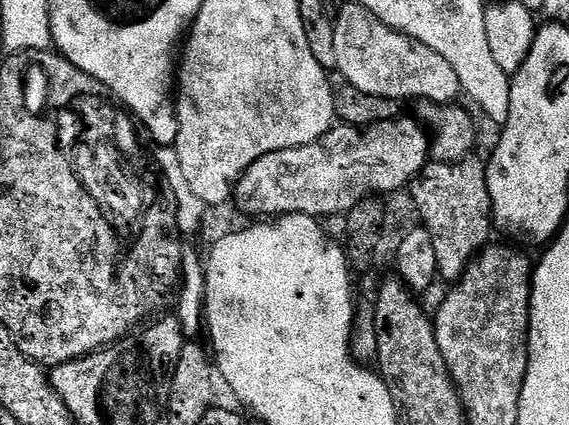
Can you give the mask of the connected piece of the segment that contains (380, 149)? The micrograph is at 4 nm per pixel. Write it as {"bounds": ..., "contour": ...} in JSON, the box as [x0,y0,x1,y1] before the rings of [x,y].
{"bounds":[234,115,430,219],"contour":[[[401,115],[395,121],[383,121],[377,125],[346,125],[337,124],[326,135],[322,135],[322,139],[318,139],[314,143],[306,143],[302,147],[290,147],[282,151],[274,151],[270,155],[262,155],[262,159],[258,159],[254,163],[250,163],[250,167],[246,167],[243,175],[236,180],[234,190],[234,205],[237,205],[244,213],[249,213],[252,219],[276,219],[285,213],[305,213],[317,219],[325,219],[324,217],[332,217],[335,213],[339,215],[347,215],[351,209],[358,203],[362,203],[367,197],[373,195],[384,195],[380,193],[396,193],[400,188],[411,186],[412,178],[424,170],[424,166],[430,161],[430,137],[426,132],[425,126],[419,120],[410,118],[407,115]]]}

